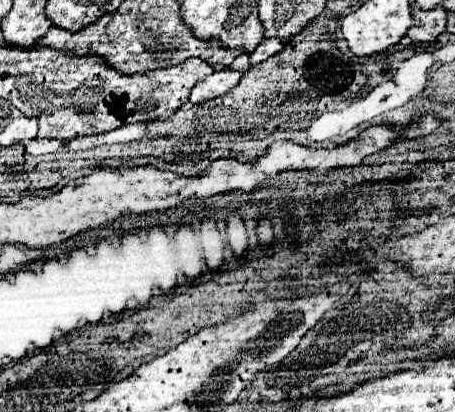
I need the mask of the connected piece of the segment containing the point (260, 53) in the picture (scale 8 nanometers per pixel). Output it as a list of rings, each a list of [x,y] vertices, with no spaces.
[[[263,39],[263,41],[255,47],[255,51],[249,53],[249,63],[251,63],[251,65],[257,65],[257,63],[269,59],[273,53],[277,53],[277,51],[281,51],[281,49],[283,49],[283,43],[281,43],[279,39]]]

